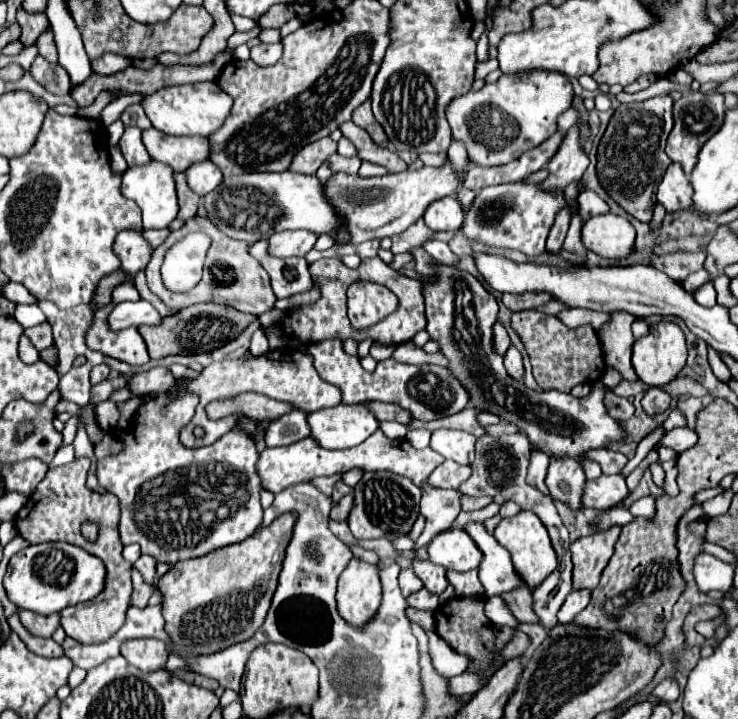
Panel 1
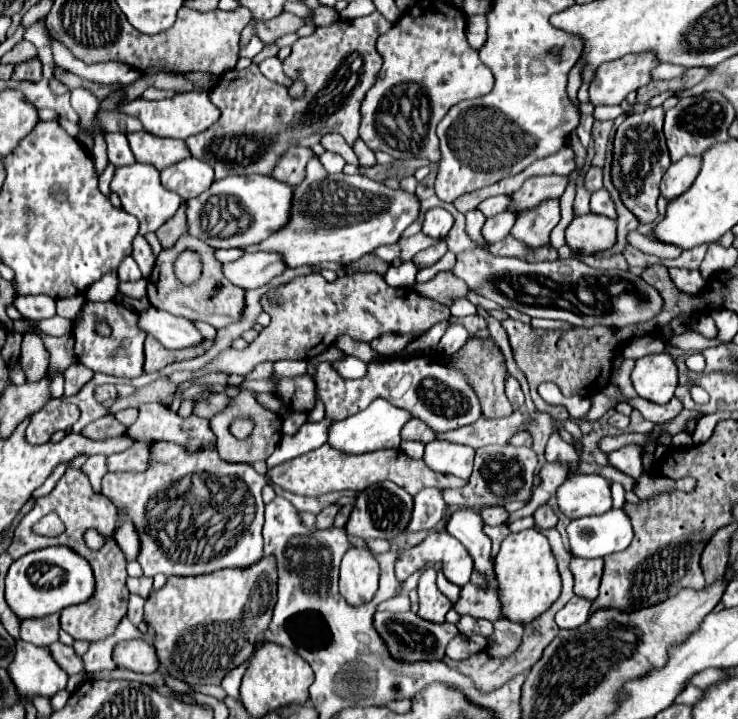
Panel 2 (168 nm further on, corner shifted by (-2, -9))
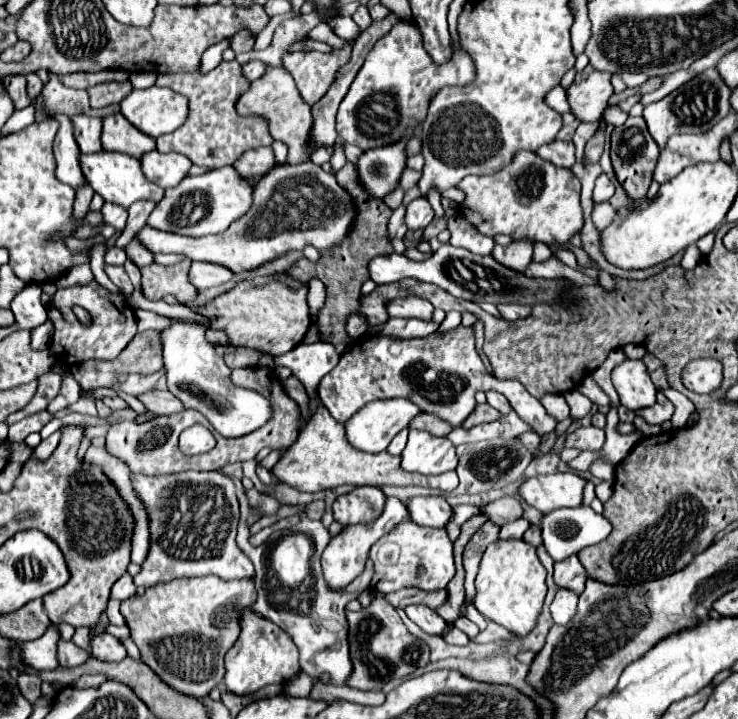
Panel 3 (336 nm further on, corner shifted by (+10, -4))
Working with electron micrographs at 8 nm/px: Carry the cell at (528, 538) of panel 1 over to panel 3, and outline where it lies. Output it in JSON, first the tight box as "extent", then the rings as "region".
{"extent":[476,539,546,635],"region":[[[498,539],[488,545],[476,575],[476,609],[510,629],[514,635],[528,635],[536,625],[546,597],[546,569],[536,555],[536,547],[522,539]]]}

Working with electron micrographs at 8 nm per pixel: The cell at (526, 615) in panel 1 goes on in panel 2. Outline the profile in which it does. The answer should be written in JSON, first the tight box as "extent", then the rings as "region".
{"extent":[452,584,502,620],"region":[[[466,584],[460,590],[460,598],[456,604],[452,604],[452,608],[464,616],[474,616],[474,618],[484,618],[484,620],[498,620],[502,618],[500,614],[500,600],[496,598],[496,588],[490,586],[488,590],[480,590],[474,584]]]}

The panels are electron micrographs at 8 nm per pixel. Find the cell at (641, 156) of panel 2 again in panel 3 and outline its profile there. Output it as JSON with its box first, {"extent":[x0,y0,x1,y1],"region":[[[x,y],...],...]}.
{"extent":[610,117,660,201],"region":[[[628,117],[622,127],[614,127],[610,135],[610,159],[612,159],[616,179],[624,187],[630,199],[638,201],[646,197],[646,191],[652,183],[652,171],[658,161],[658,155],[660,155],[660,149],[656,141],[650,137],[644,117]]]}

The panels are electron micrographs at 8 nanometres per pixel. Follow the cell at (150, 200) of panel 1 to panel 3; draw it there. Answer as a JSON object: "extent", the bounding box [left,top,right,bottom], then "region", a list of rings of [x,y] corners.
{"extent":[80,151,164,209],"region":[[[102,151],[102,153],[92,153],[92,155],[80,155],[80,163],[82,163],[84,177],[90,181],[92,189],[104,197],[104,201],[110,201],[110,203],[116,203],[116,205],[128,209],[136,201],[158,203],[164,197],[164,189],[144,177],[140,161],[132,155]]]}

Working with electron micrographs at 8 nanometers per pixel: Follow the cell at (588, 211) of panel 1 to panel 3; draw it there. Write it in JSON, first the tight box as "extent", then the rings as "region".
{"extent":[592,173,614,203],"region":[[[602,173],[602,175],[596,179],[596,187],[594,187],[592,201],[594,201],[594,203],[604,203],[604,201],[608,201],[612,195],[614,195],[614,183]]]}

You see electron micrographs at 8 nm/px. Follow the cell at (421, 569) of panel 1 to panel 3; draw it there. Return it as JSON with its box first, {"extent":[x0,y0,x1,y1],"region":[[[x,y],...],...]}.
{"extent":[404,605,446,635],"region":[[[408,605],[408,609],[404,611],[428,635],[440,635],[442,629],[446,627],[446,621],[434,609],[428,609],[424,605]]]}

